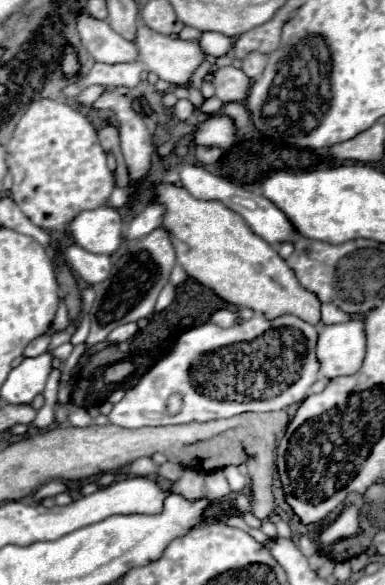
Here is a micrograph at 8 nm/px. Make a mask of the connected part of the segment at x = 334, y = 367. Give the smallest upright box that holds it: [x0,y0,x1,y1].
[316,320,366,378]

